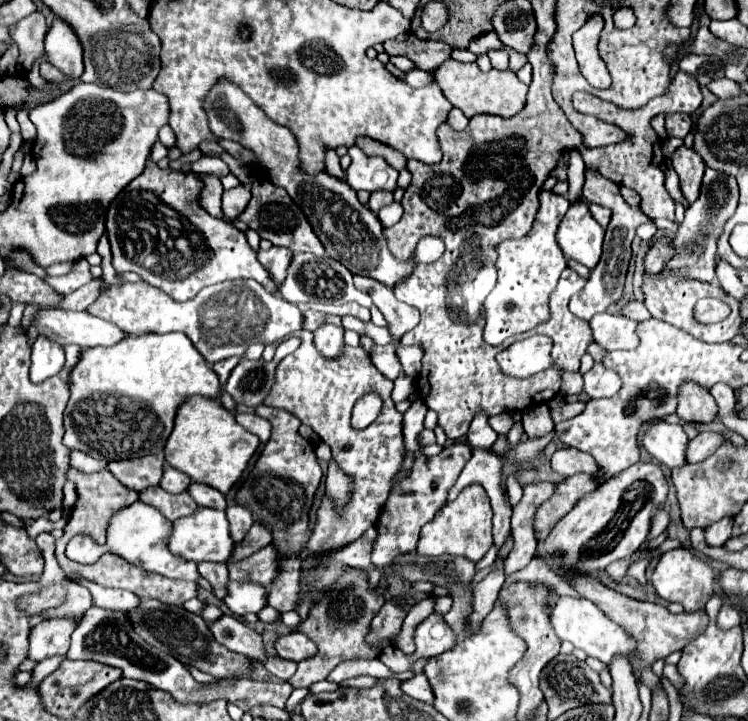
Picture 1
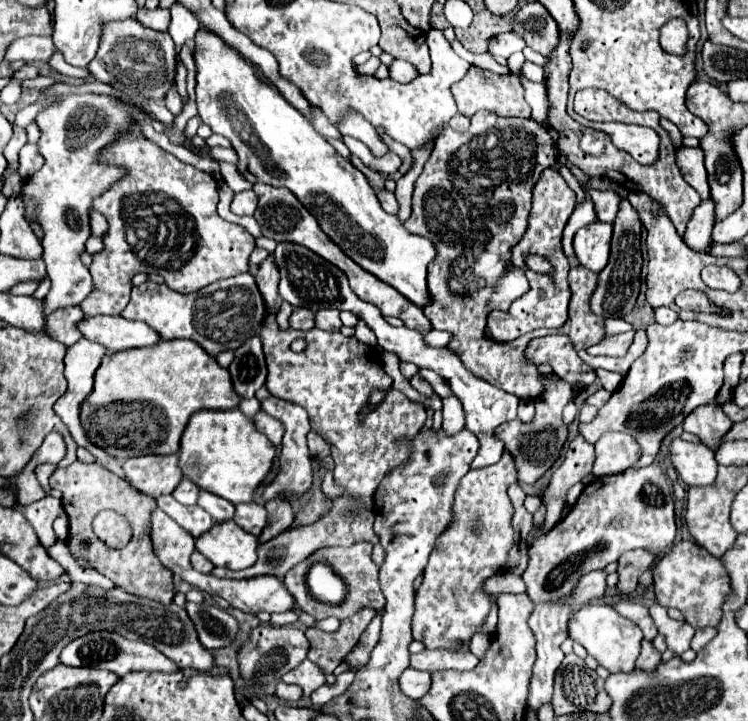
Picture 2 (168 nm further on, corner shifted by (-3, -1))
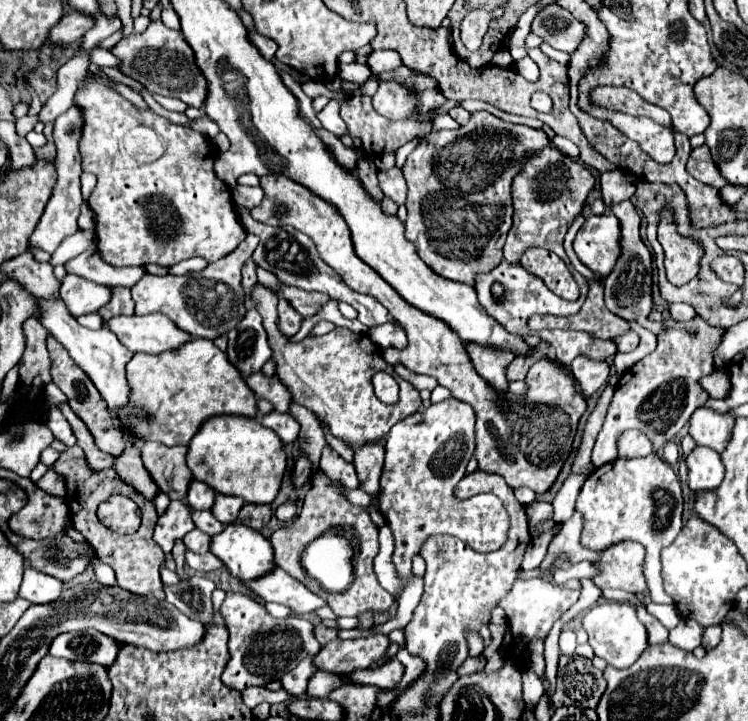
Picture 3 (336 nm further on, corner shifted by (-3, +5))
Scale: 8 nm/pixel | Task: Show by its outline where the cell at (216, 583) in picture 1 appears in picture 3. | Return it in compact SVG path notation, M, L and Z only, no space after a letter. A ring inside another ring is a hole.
M193 529L191 533L187 533L187 537L183 537L183 543L189 551L193 553L207 553L209 551L209 541L211 537L199 529Z

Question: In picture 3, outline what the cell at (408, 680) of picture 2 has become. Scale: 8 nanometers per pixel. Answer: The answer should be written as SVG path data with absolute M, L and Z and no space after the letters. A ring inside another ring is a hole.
M393 659L377 669L363 669L363 671L349 673L349 679L351 683L357 683L357 685L373 685L379 689L389 689L401 681L403 673L405 673L405 667L397 659Z

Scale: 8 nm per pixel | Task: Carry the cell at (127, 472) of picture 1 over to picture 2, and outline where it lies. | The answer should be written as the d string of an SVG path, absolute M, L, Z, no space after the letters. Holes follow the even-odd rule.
M145 455L123 463L129 483L149 497L161 497L175 491L183 473L179 469L179 455Z

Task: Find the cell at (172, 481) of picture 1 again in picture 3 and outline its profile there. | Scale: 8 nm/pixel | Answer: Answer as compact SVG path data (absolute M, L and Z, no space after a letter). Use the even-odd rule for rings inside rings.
M193 481L193 485L189 485L189 493L185 499L191 509L211 509L215 491L209 485L205 485L203 481Z

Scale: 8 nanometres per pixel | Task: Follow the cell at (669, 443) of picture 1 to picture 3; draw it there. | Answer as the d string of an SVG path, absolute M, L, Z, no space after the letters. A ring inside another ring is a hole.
M695 447L687 455L687 469L689 469L689 487L691 491L705 491L705 489L717 489L723 481L725 469L721 463L721 457L713 449Z

